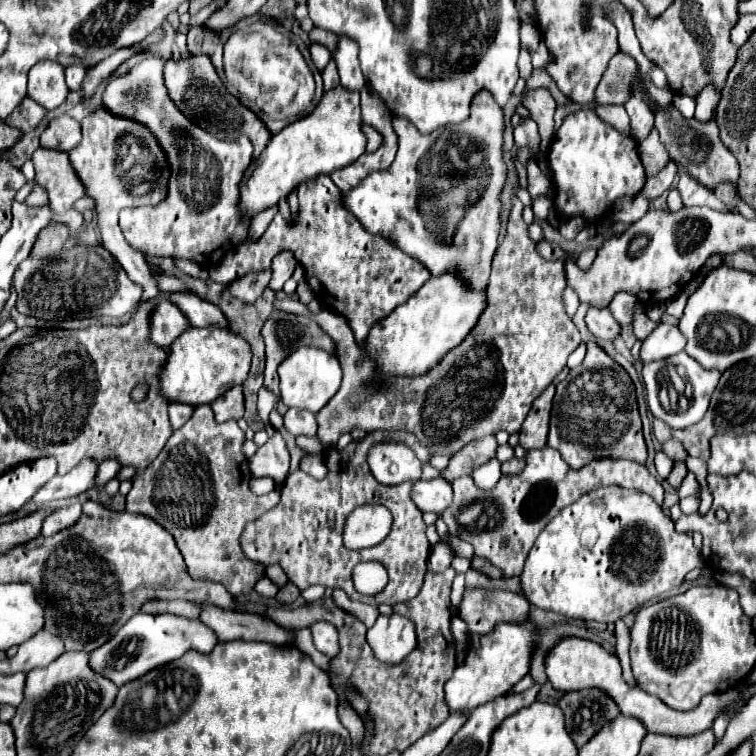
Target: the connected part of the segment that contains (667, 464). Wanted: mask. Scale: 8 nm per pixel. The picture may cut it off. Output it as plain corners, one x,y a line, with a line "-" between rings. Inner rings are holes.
658,452
656,454
656,470
658,470
658,474
662,476
662,478
666,478
668,474
670,474
670,470
672,470
672,464
674,464
674,460
670,460
664,452

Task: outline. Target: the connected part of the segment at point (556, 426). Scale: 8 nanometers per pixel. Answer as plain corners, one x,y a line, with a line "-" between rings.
588,342
584,362
556,386
548,446
556,448
572,468
598,458
628,458
640,464
648,458
634,384
596,342

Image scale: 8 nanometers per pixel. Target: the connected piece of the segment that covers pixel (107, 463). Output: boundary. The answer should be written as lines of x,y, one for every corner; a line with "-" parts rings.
104,460
102,464
98,464
98,472
96,472
96,486
104,486
108,480
112,480
116,476
116,472
120,470
120,464
116,460

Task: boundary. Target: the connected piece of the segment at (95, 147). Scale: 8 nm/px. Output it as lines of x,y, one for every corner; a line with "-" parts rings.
98,106
96,110
92,110
92,114
88,114
82,120
82,142
76,148
72,148
68,154
70,154
70,164
72,164
74,172
78,174
78,178
82,180
82,184
86,188
86,196
90,196
94,200
94,212
98,216
102,246
120,262
120,266
128,272
130,280
134,280
136,284
140,284
144,288
142,300
148,300
148,298
154,298
160,290
156,288
156,282
150,278
150,268
144,260
144,254
126,242
126,238
122,236
120,224
118,224
120,210
138,204
138,198
130,194
128,182
124,180
124,176
118,168
116,144
118,144
120,136
122,136
122,126
118,124
118,116
114,116
104,106

